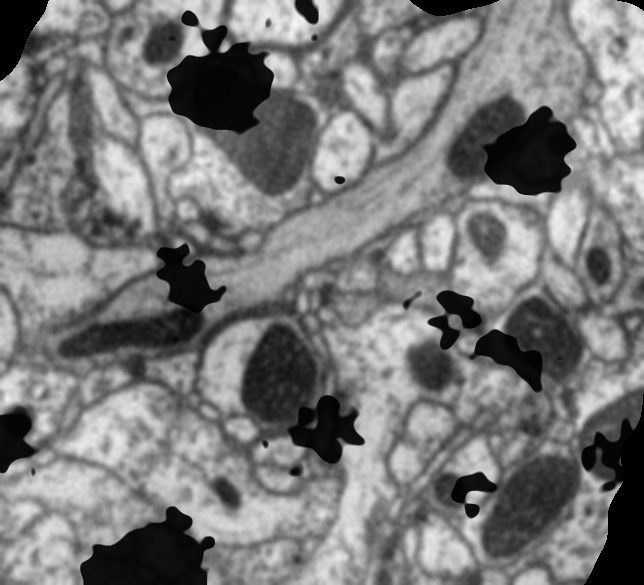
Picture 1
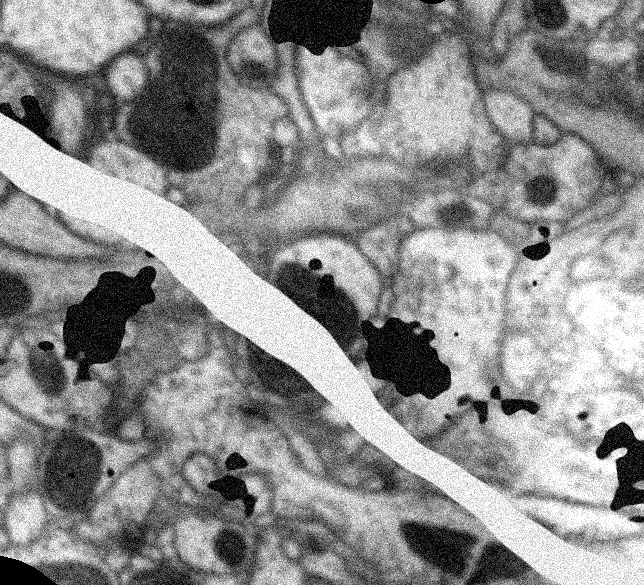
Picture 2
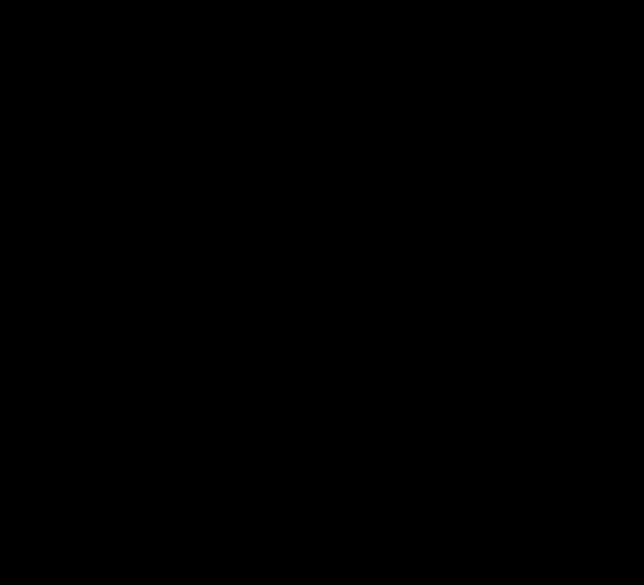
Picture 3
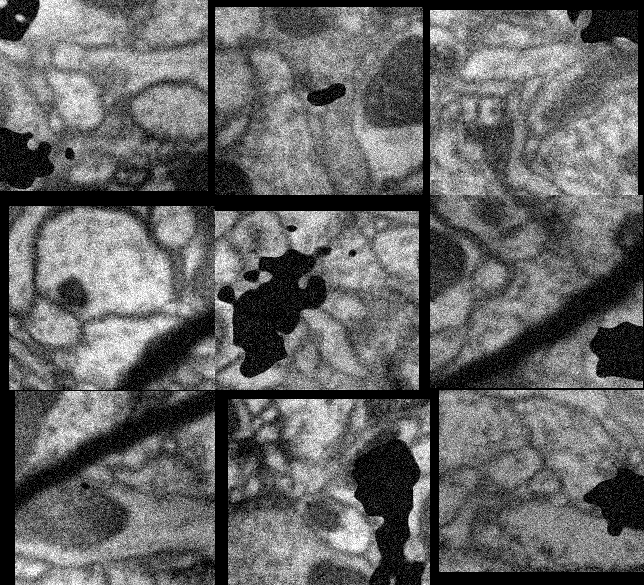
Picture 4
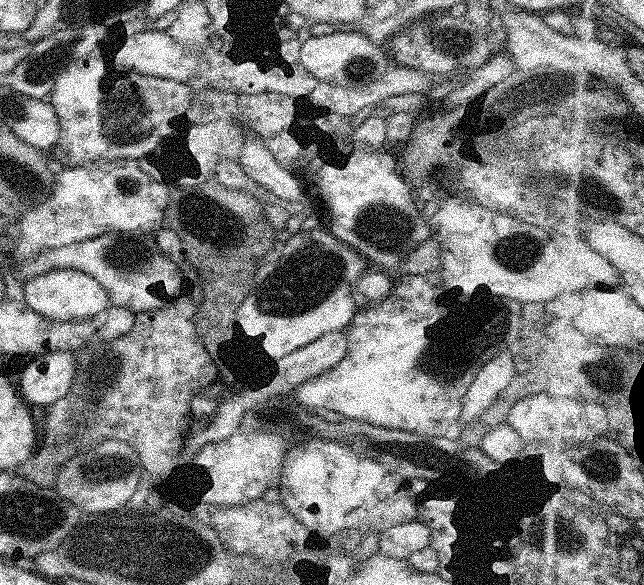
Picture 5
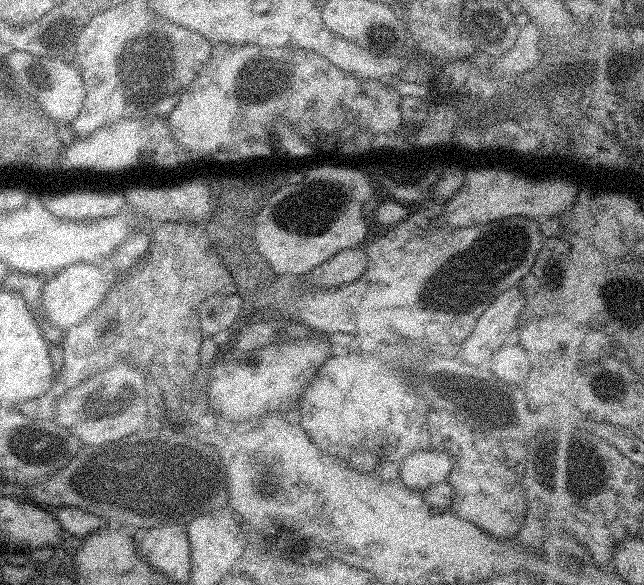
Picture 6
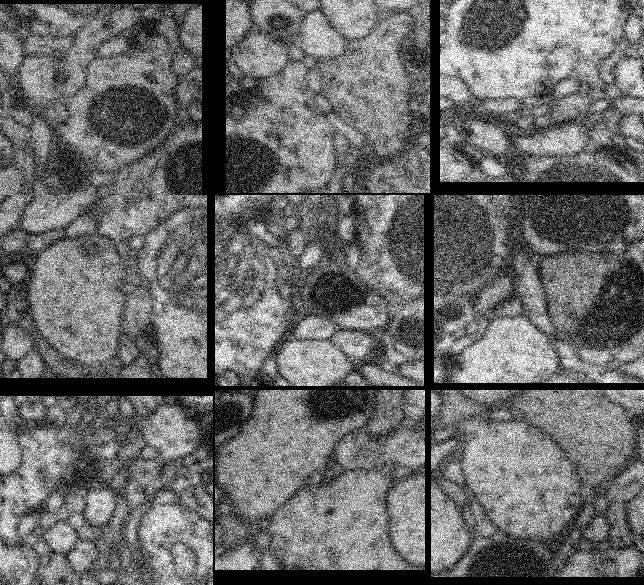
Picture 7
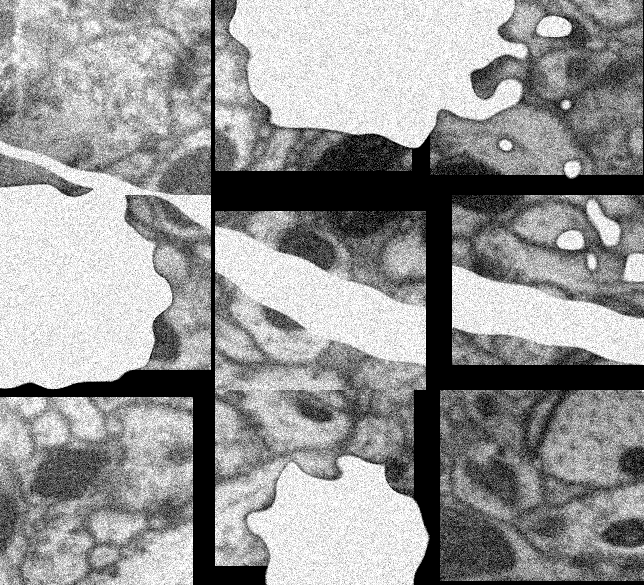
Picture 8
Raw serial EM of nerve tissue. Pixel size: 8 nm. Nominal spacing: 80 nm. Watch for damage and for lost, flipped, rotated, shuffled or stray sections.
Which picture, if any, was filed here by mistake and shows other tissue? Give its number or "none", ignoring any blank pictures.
7

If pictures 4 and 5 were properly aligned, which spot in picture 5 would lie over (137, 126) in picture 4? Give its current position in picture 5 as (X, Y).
(30, 310)

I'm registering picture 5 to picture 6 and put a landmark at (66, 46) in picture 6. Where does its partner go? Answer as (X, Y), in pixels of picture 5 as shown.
(46, 84)

